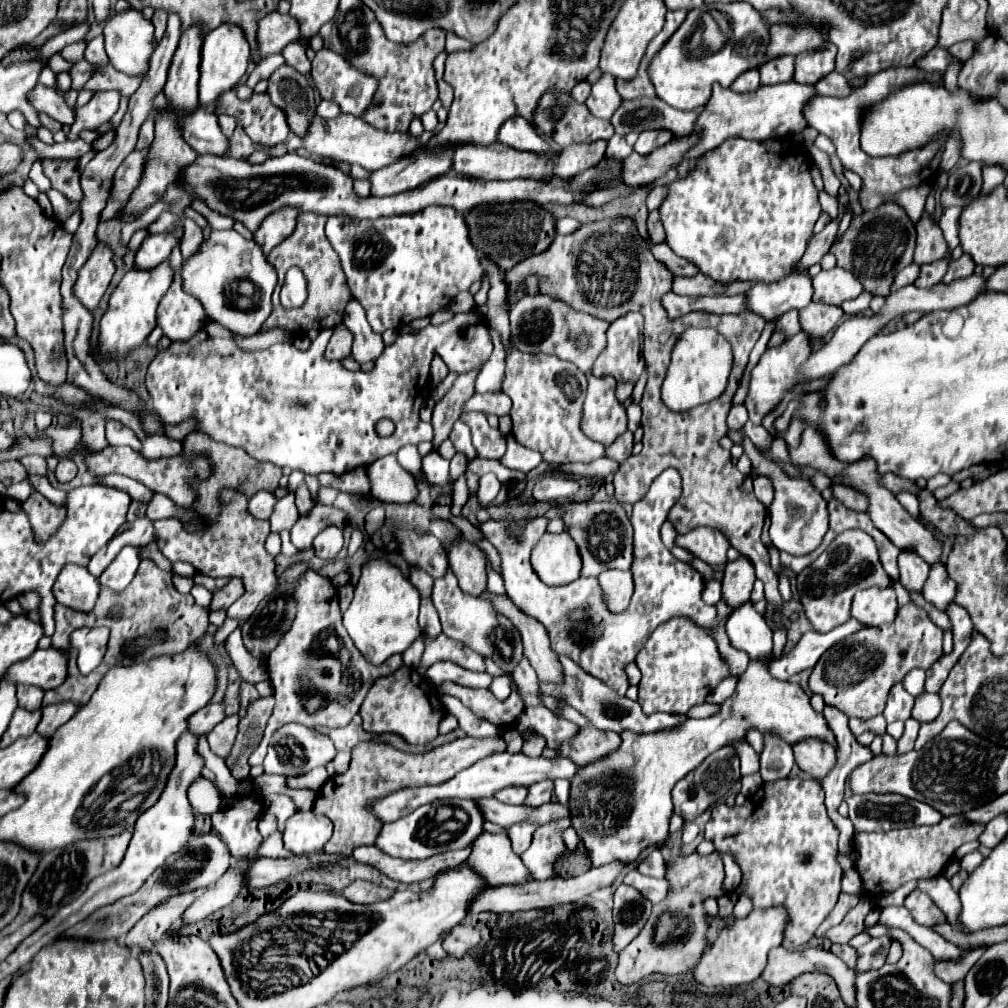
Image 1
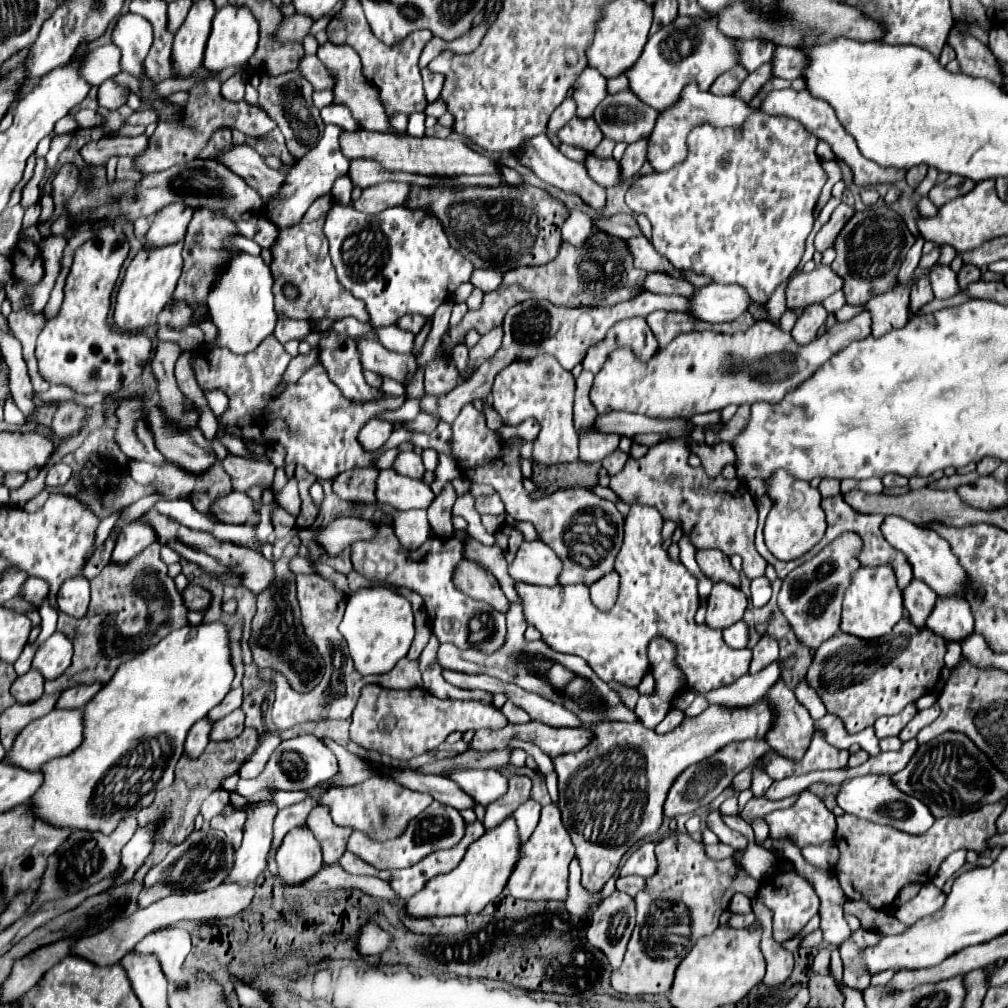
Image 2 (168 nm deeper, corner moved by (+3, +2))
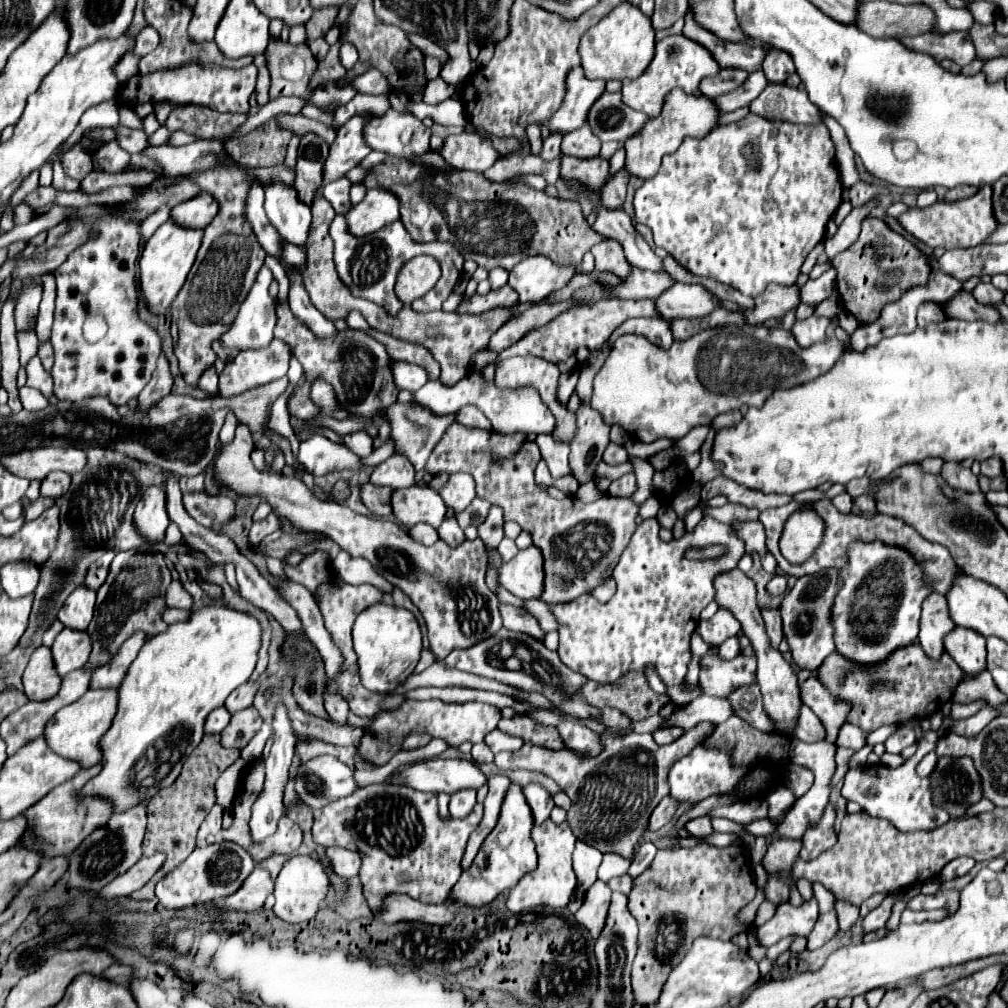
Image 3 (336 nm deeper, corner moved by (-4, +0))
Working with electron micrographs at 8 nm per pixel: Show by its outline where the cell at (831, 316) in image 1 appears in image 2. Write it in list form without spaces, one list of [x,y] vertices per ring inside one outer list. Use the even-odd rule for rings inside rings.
[[[816,303],[806,307],[792,329],[792,337],[796,339],[796,343],[810,343],[816,337],[818,329],[826,323],[826,317],[828,317],[828,311],[824,309],[824,305]]]

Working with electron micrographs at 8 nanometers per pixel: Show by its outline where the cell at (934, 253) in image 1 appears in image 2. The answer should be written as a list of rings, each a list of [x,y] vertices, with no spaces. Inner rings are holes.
[[[936,263],[930,269],[930,281],[932,281],[932,289],[934,295],[938,299],[948,299],[952,295],[958,293],[958,283],[956,283],[956,273],[950,269],[950,265],[940,265]]]

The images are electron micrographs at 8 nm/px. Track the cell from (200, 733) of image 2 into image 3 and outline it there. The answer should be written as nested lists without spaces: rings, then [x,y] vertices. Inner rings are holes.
[[[225,707],[213,709],[213,713],[209,713],[205,721],[205,733],[221,733],[229,725],[229,719],[231,719],[231,713]]]

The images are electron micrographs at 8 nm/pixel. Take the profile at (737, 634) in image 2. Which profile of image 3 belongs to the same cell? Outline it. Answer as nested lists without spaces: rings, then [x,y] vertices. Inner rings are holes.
[[[731,637],[723,645],[719,645],[719,657],[721,659],[733,659],[737,655],[739,655],[739,639],[737,637]]]

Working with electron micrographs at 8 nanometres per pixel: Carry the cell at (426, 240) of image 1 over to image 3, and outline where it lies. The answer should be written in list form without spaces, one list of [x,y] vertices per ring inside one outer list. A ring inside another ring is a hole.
[[[337,215],[331,223],[331,239],[335,241],[335,269],[341,277],[341,281],[351,289],[351,293],[355,297],[367,299],[377,303],[379,307],[383,307],[389,315],[397,315],[403,307],[403,303],[395,297],[395,279],[397,273],[401,269],[401,265],[417,255],[429,255],[435,257],[441,265],[441,279],[437,281],[437,285],[431,289],[431,293],[427,293],[425,297],[417,299],[415,303],[411,303],[411,309],[417,313],[427,313],[427,311],[439,311],[443,301],[451,295],[451,289],[455,285],[455,281],[461,277],[463,273],[463,257],[457,251],[455,245],[451,243],[441,243],[441,241],[433,241],[433,243],[415,243],[411,239],[411,235],[405,231],[401,221],[395,221],[391,225],[385,225],[383,229],[379,229],[377,233],[371,233],[367,237],[355,237],[347,231],[345,225],[345,217]]]

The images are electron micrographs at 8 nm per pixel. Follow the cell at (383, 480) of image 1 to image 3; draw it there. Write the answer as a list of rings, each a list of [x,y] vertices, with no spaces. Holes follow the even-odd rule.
[[[419,485],[395,491],[391,505],[393,515],[405,529],[411,529],[417,523],[429,523],[431,527],[439,529],[447,513],[443,499],[433,489]]]

